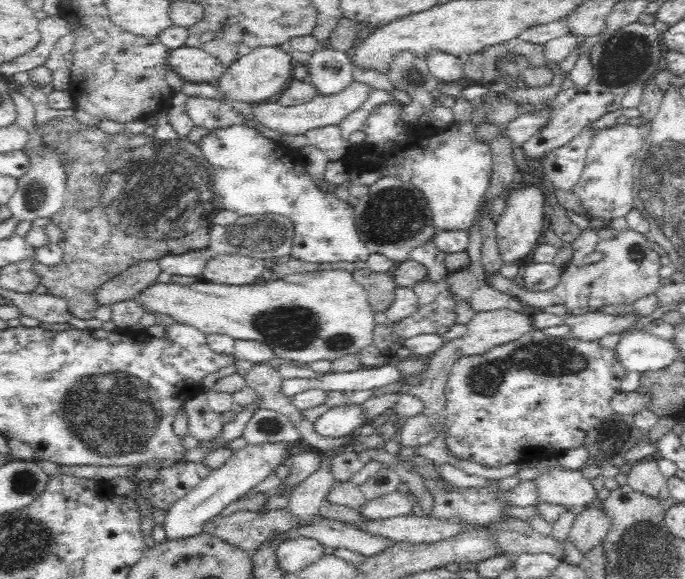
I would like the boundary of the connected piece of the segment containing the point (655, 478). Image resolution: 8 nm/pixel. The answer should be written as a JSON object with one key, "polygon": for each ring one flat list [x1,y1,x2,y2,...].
{"polygon":[[638,461,625,469,627,486,651,498,663,499,669,495,667,477,661,474,657,462]]}

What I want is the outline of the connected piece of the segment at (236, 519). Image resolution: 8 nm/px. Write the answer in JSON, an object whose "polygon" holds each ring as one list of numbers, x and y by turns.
{"polygon":[[285,508,284,510,271,511,268,513,249,511,238,512,229,518,222,518,221,516,218,516,212,521,209,521,209,524,204,528,204,533,220,538,228,544,232,543,232,546,238,547,239,549,244,549,251,553,258,549,260,543,264,542,270,534,287,532,290,528,300,526,308,526,308,524,298,525,298,523,290,517,288,508]]}

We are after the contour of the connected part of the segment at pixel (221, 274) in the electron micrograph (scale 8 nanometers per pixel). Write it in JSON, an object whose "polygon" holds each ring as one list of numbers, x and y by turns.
{"polygon":[[222,256,210,260,199,280,226,286,244,286,259,282,264,272,264,260,242,256]]}

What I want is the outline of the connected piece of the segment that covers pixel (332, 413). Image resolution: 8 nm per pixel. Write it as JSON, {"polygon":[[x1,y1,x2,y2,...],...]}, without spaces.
{"polygon":[[347,404,329,409,313,424,316,434,330,438,348,436,356,433,366,424,364,407,359,404]]}

